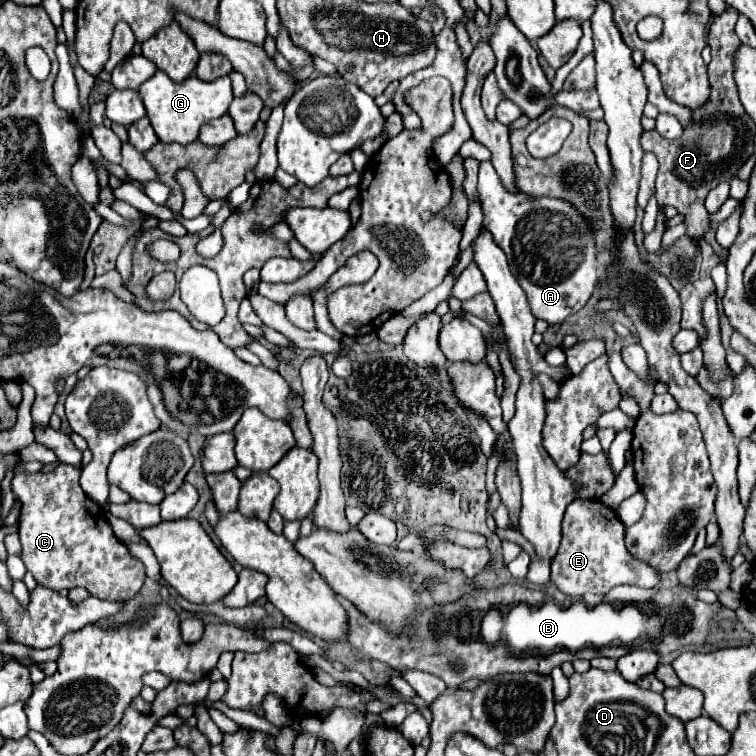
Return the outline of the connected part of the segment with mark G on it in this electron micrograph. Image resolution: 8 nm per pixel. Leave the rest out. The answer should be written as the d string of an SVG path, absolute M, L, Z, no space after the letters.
M157 71L145 85L139 87L139 95L145 103L149 121L163 143L181 143L189 145L199 137L199 129L203 123L217 119L227 113L229 103L233 99L229 77L219 77L215 81L201 81L195 75L187 77L181 83L171 81L163 71Z

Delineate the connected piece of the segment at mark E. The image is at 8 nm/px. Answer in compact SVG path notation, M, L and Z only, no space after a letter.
M575 499L565 511L563 539L551 561L551 581L557 589L571 597L583 597L587 593L605 595L611 587L623 583L653 589L661 579L657 569L629 553L623 533L623 523L615 511L607 509L597 499Z

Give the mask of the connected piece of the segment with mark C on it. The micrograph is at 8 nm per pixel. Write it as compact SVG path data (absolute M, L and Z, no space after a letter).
M59 465L51 473L17 473L11 481L13 493L21 499L21 517L19 517L19 537L23 545L21 559L27 571L35 577L35 581L47 589L61 591L83 587L89 595L107 601L129 601L133 599L145 581L145 565L135 559L129 549L113 535L111 525L107 523L105 511L99 503L91 501L79 485L81 469L73 465Z

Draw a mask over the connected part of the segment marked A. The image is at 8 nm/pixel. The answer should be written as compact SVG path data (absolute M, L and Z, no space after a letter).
M481 161L479 163L479 201L481 201L481 211L483 211L483 225L493 233L495 243L505 251L511 273L517 277L519 285L523 287L531 313L537 319L545 319L549 325L561 323L567 319L571 313L577 313L587 299L593 293L595 281L597 281L597 263L595 263L595 243L593 243L593 233L589 231L589 225L569 203L559 201L559 199L533 199L525 193L513 195L505 191L499 183L499 177L491 165L491 161Z

